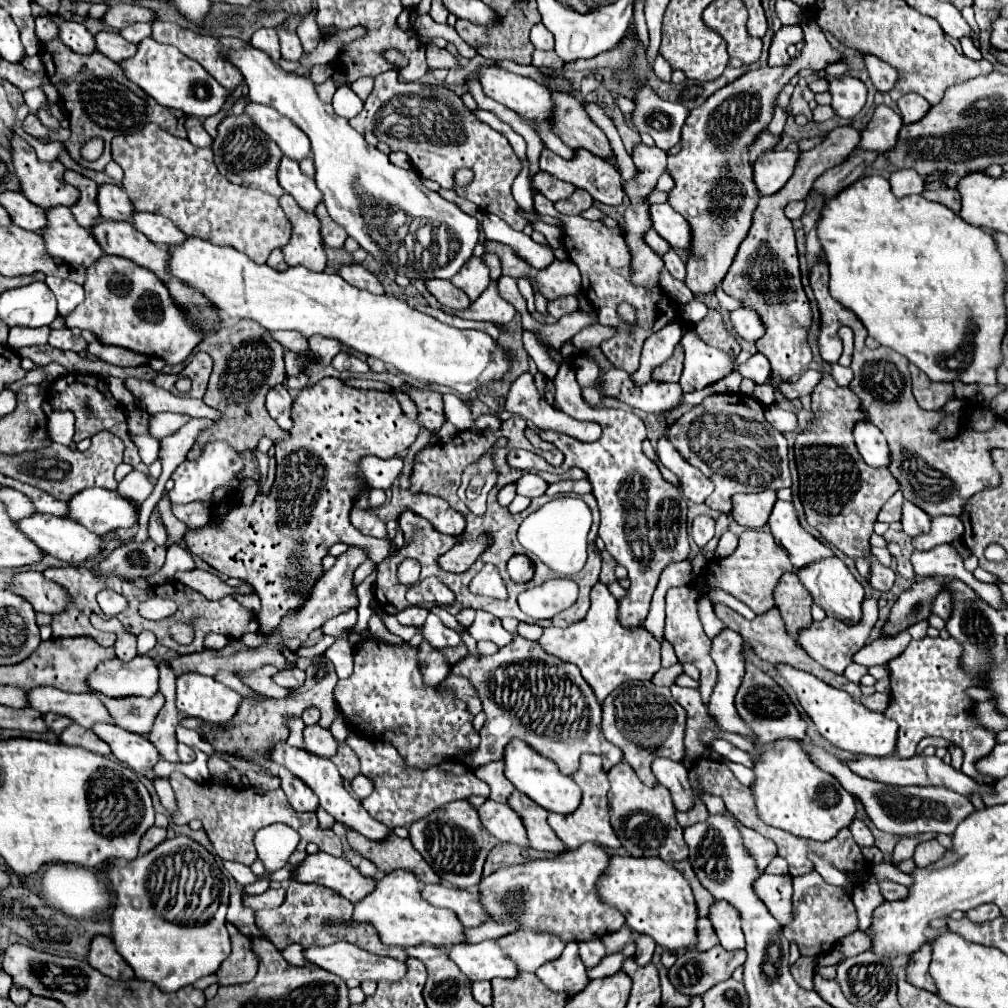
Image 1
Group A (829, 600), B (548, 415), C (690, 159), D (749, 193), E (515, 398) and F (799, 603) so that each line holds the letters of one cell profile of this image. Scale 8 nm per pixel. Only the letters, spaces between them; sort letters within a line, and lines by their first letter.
A
B E
C D
F

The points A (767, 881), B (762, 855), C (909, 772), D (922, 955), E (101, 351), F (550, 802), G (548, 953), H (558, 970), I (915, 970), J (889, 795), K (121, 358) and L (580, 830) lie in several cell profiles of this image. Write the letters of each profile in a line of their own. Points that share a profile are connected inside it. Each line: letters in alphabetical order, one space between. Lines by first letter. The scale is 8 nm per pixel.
A
B
C
D I
E K
F
G
H
J
L

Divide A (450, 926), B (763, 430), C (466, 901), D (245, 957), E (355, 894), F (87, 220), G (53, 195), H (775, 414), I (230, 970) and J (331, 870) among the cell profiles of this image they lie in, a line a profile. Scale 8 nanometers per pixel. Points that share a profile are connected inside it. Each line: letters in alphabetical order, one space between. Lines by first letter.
A
B
C
D I
E J
F
G
H

